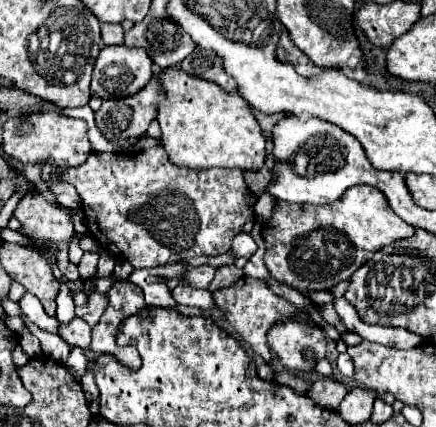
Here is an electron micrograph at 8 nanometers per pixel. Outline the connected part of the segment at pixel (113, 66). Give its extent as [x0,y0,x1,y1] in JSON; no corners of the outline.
[92,46,154,100]

